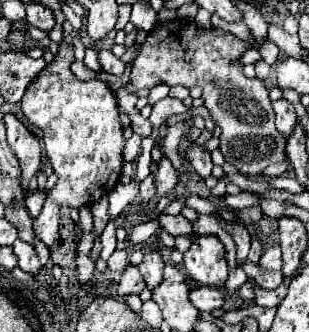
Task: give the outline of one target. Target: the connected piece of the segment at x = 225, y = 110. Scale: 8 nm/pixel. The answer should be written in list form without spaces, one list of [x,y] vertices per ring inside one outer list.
[[[176,17],[168,23],[157,24],[155,28],[148,33],[148,37],[142,45],[142,51],[134,59],[130,83],[136,89],[152,89],[160,83],[164,83],[168,87],[182,85],[188,89],[192,89],[196,85],[202,87],[204,107],[210,111],[212,121],[222,129],[222,133],[218,137],[220,139],[218,149],[222,151],[224,159],[228,163],[232,163],[242,175],[254,177],[254,175],[260,175],[268,165],[286,161],[286,141],[274,125],[274,111],[270,105],[268,89],[266,89],[264,81],[244,77],[242,65],[238,63],[238,57],[242,57],[244,51],[248,51],[252,45],[234,37],[232,33],[222,31],[222,29],[202,29],[194,23],[194,19],[186,19],[186,17]]]

